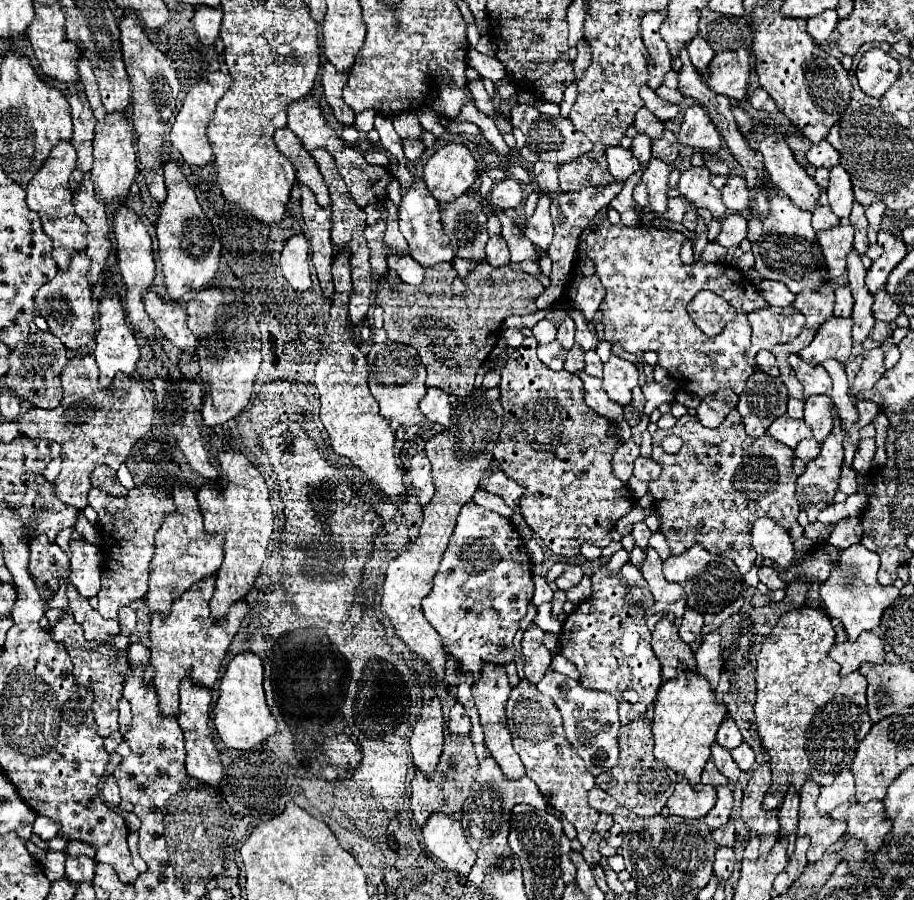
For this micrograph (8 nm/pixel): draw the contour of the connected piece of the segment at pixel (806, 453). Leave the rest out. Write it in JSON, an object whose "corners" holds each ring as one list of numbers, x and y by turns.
{"corners":[[811,437,811,439,803,439,803,441,797,445,795,455,797,455,799,459,803,459,805,463,809,463,811,459,815,459,815,457,819,455,819,451,821,451,821,445]]}

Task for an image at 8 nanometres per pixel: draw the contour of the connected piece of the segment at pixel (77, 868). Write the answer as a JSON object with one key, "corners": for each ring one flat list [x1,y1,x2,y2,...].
{"corners":[[67,857,67,879,71,883,93,883,95,877,95,861,89,857,79,857,79,859,71,859]]}

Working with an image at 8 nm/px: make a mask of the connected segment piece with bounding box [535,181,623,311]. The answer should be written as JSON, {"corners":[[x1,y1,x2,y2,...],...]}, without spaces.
{"corners":[[615,181,611,187,585,187,583,191,553,193,551,195,551,219,553,219,553,225,555,225,555,237,553,237,553,243,549,245,547,253,553,261,553,271,551,271,551,277,549,277,549,287,545,287,543,293,535,297,535,305,537,305,539,311,555,305,561,299,565,285,569,281,569,275,573,271,575,249,579,245,579,237,581,237,583,229,589,225,589,221,597,215,599,209,603,209,611,203,611,199,621,191,621,187,623,187,623,181]]}

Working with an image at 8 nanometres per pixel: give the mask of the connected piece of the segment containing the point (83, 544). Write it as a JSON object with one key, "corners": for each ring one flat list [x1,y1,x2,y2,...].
{"corners":[[69,541,71,545,71,571,69,583,83,595,93,597,101,589,101,567,103,567,103,553,97,545,87,541]]}

